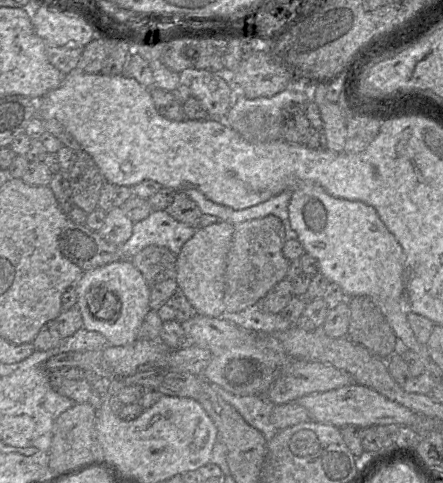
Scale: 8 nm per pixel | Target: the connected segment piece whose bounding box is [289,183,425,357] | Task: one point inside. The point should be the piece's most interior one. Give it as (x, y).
(354, 248)

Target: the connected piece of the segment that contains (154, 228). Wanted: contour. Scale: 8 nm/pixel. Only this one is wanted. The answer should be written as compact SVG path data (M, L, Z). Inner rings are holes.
M166 210L152 211L147 218L133 223L132 235L119 246L122 259L131 259L148 245L164 246L177 256L196 230L176 221Z

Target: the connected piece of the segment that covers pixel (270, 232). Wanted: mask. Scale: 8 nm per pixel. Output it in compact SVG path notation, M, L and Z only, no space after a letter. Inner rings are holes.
M274 215L234 225L225 272L226 312L240 312L262 301L272 287L286 278L290 263L283 254L286 241L285 227L282 221Z

